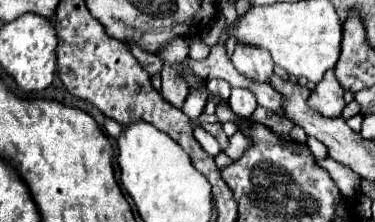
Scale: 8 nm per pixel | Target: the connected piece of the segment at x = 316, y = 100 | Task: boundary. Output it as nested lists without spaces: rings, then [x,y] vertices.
[[[328,71],[324,79],[312,89],[312,95],[308,99],[308,105],[312,109],[324,113],[324,117],[340,117],[344,109],[344,89],[336,81],[334,71]]]

